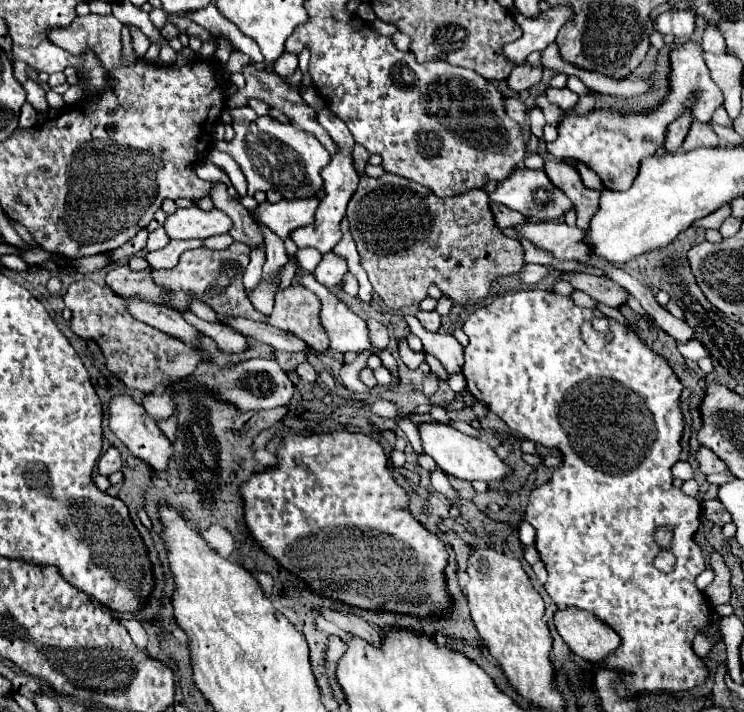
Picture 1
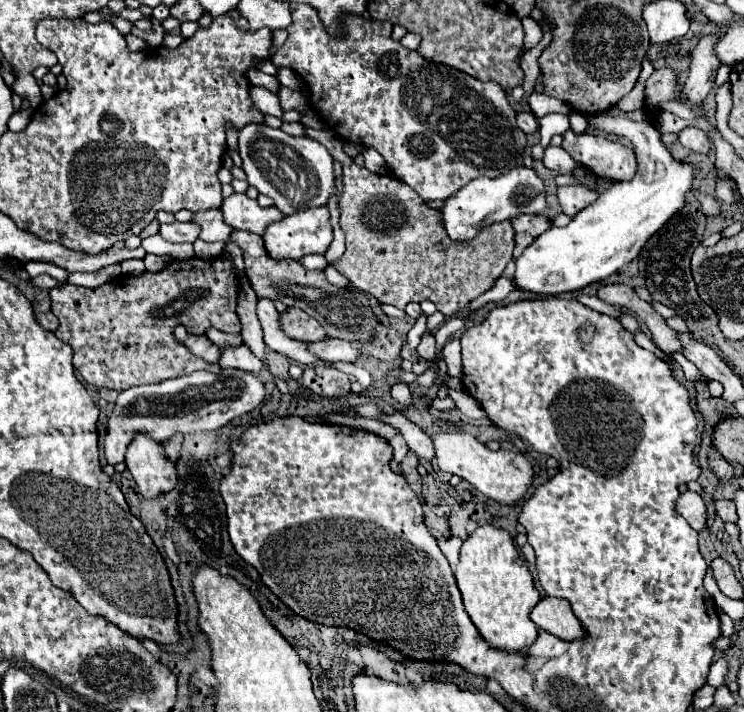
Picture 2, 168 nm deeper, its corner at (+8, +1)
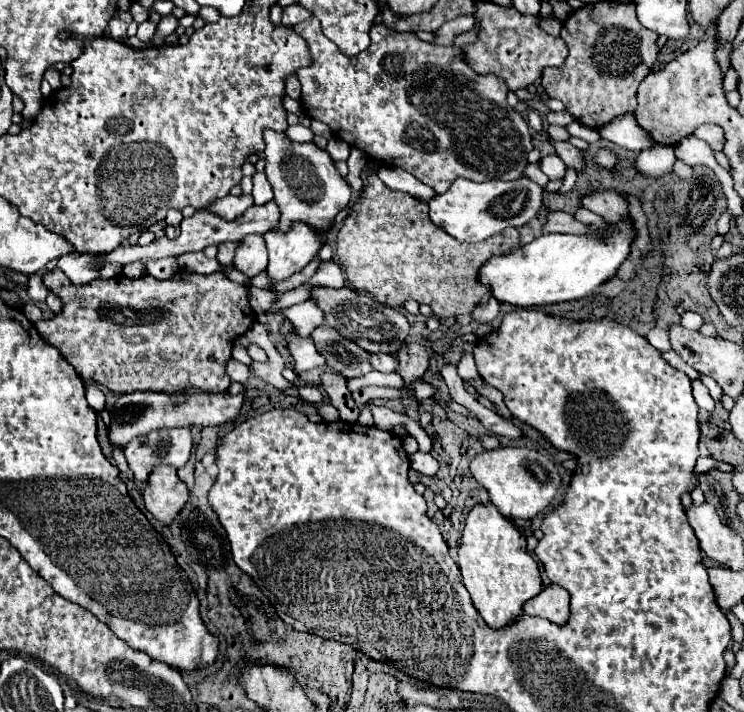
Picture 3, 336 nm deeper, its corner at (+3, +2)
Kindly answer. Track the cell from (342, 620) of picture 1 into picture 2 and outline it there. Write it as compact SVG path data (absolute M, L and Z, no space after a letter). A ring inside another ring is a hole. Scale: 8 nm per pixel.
M361 647L361 657L363 657L363 665L365 665L367 675L377 675L385 681L393 681L393 683L401 683L401 685L411 683L405 675L405 667L391 661L381 651L375 651L371 647Z

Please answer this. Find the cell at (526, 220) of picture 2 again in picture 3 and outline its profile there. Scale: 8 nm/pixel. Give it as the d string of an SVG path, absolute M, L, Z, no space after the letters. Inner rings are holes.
M548 212L546 224L542 226L542 234L546 232L568 232L568 234L582 234L586 230L584 224L576 222L572 214L566 212Z

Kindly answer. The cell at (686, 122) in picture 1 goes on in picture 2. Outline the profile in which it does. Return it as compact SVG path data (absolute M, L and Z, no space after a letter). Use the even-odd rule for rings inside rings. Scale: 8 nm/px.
M723 31L703 35L701 41L697 43L697 47L691 51L689 73L687 73L687 79L683 83L683 95L691 103L705 101L705 97L713 89L715 75L717 75L717 69L721 65L721 61L715 55L715 45L723 35L725 35Z

